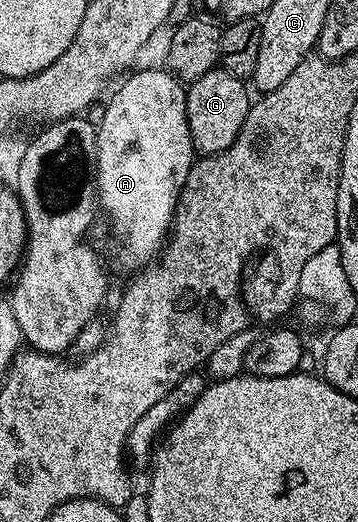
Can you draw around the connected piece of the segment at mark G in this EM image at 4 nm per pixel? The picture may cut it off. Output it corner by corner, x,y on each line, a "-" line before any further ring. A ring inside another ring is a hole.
214,69
203,73
185,92
187,105
187,125
191,129
193,150
198,156
214,155
231,145
243,129
243,121
251,106
250,88
246,80
237,79
230,71
-
247,87
247,88
245,88

